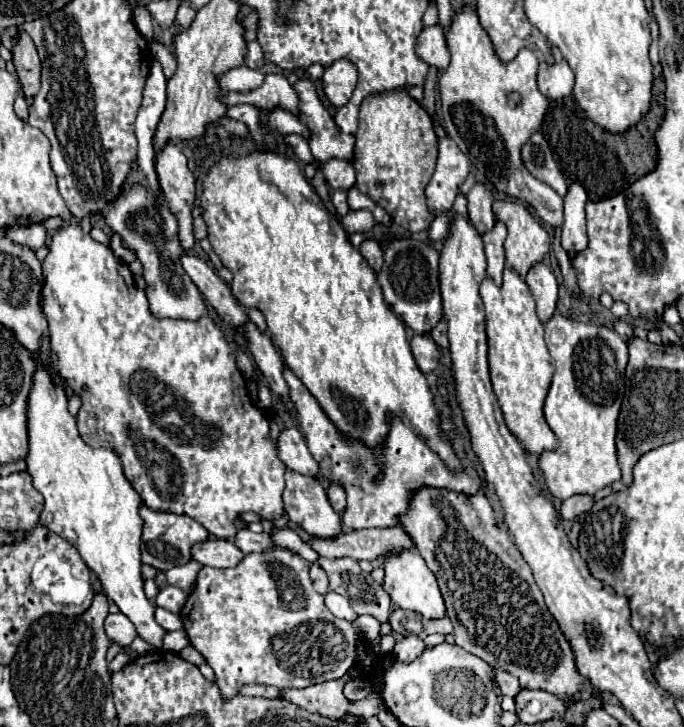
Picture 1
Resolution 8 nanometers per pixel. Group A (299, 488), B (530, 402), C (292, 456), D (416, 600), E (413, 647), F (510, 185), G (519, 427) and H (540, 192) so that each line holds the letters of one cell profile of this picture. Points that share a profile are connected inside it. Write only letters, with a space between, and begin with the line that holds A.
A
B G
C
D
E
F H

